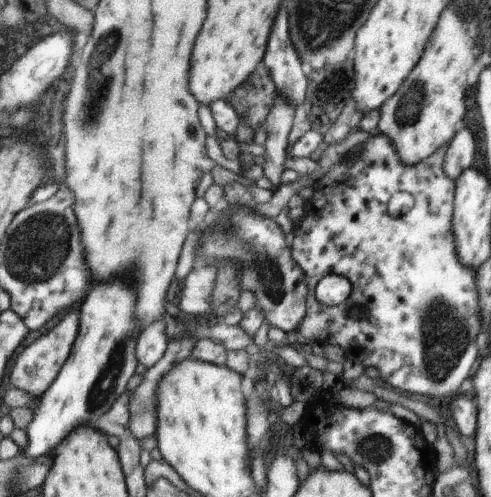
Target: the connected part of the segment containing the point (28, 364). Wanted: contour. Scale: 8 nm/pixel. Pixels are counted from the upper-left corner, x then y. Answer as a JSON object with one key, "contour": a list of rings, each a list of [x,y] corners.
{"contour":[[[68,312],[68,316],[64,320],[60,320],[60,324],[56,324],[56,328],[52,328],[52,332],[47,332],[41,337],[31,338],[30,344],[22,348],[16,355],[16,360],[13,362],[14,368],[10,372],[10,382],[16,388],[29,392],[33,397],[40,398],[42,394],[46,394],[47,388],[54,383],[54,378],[58,376],[60,368],[68,360],[76,336],[78,336],[78,314]]]}

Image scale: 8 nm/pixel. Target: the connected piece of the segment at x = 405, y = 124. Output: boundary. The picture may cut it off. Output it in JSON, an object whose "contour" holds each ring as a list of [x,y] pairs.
{"contour":[[[444,8],[444,16],[440,16],[439,26],[428,39],[418,64],[379,110],[380,120],[376,131],[391,138],[400,158],[407,165],[427,159],[455,138],[456,130],[466,114],[466,82],[468,70],[474,66],[474,62],[474,38],[470,38],[458,10]]]}

